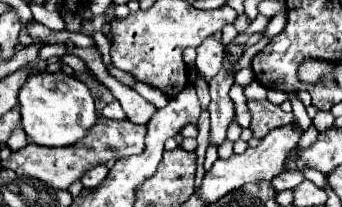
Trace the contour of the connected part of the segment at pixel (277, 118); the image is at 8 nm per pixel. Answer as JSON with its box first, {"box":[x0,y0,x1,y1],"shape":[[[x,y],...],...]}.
{"box":[248,100,294,138],"shape":[[[250,100],[248,110],[252,114],[252,124],[250,128],[254,130],[256,138],[264,138],[270,130],[286,126],[294,120],[292,114],[282,112],[280,106],[270,104],[268,100]]]}

